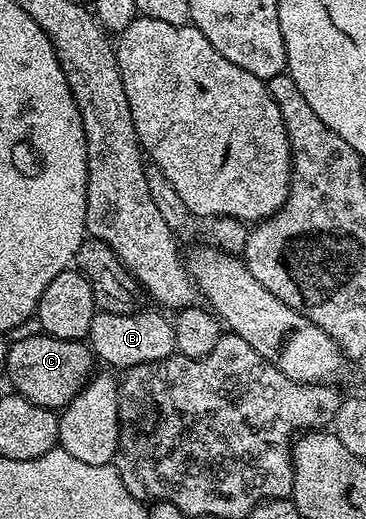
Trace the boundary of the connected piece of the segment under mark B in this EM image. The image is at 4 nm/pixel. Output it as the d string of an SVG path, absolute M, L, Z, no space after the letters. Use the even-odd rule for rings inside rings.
M141 310L134 314L110 314L97 311L95 318L90 322L90 330L86 337L95 359L105 360L106 363L120 368L119 370L127 370L139 364L164 360L167 356L173 355L176 352L176 343L172 320L164 317L167 315L163 311L148 311Z

